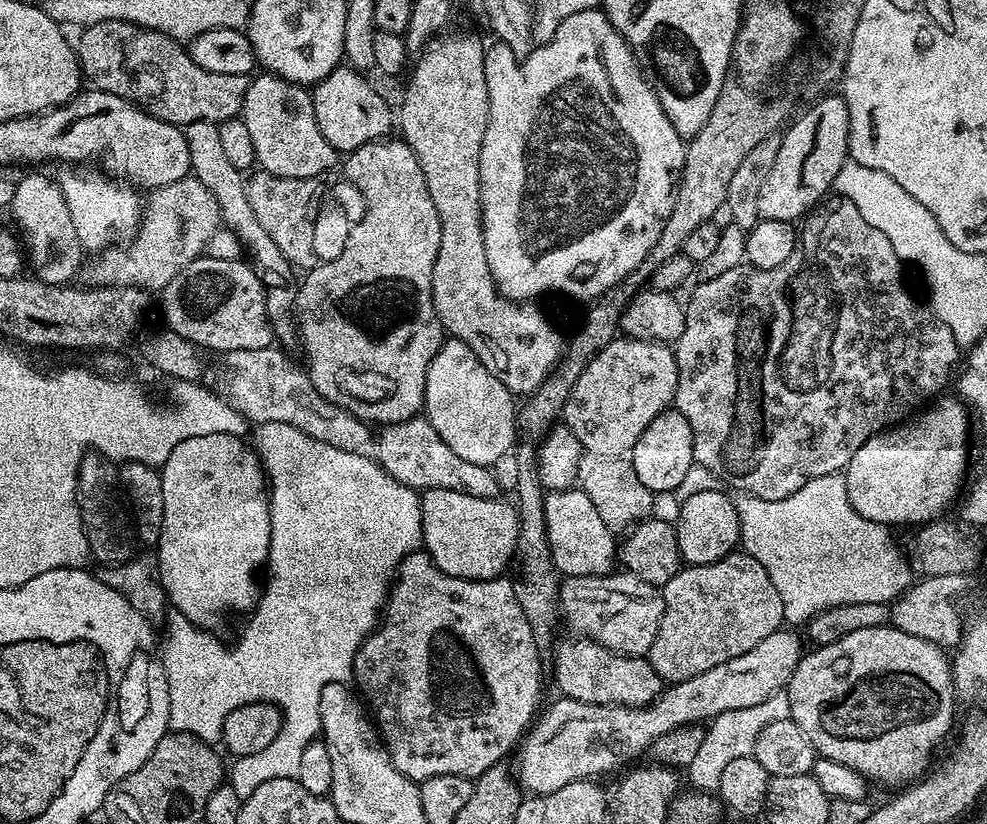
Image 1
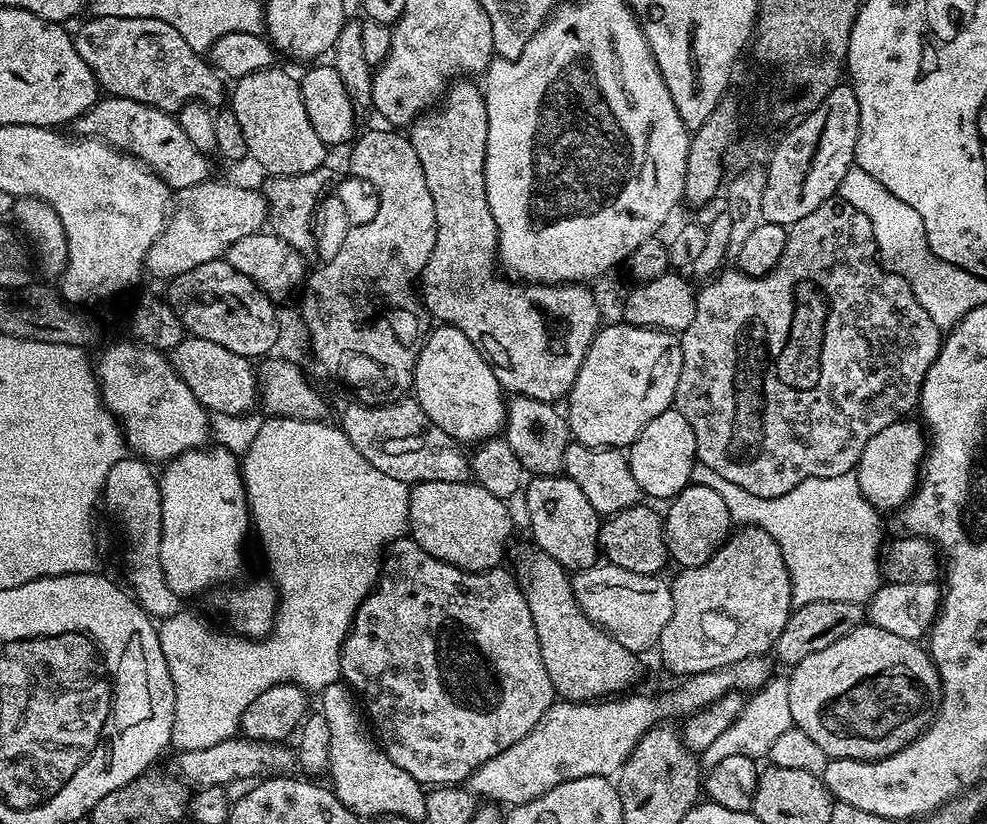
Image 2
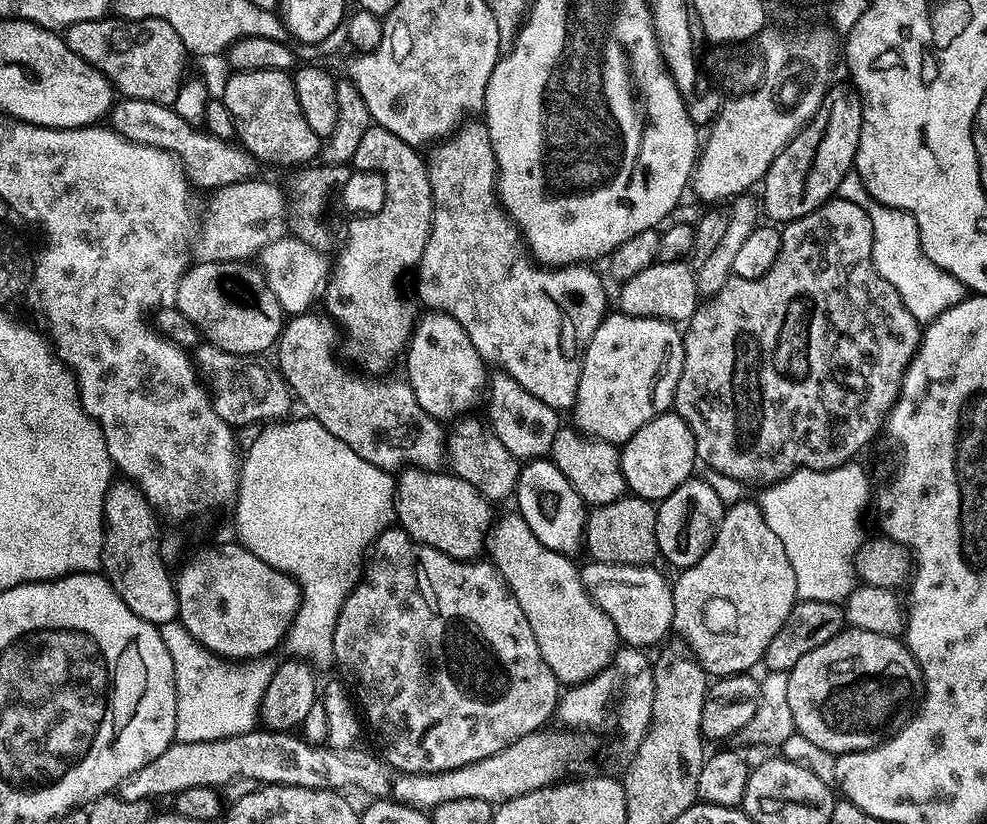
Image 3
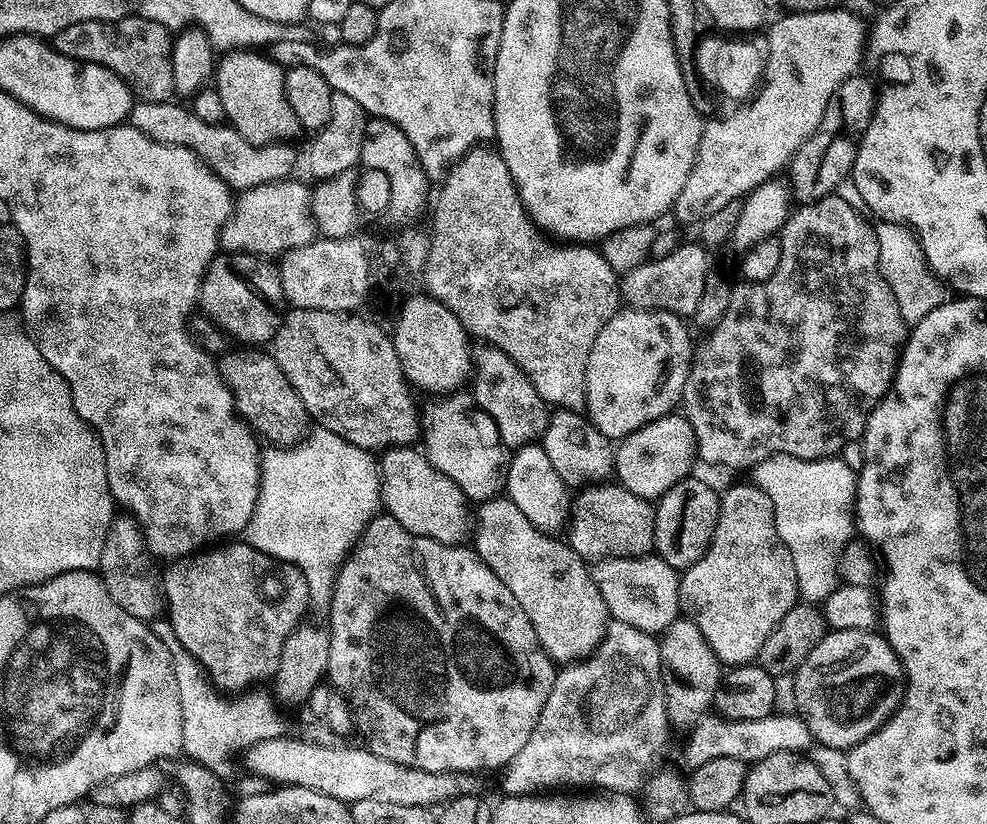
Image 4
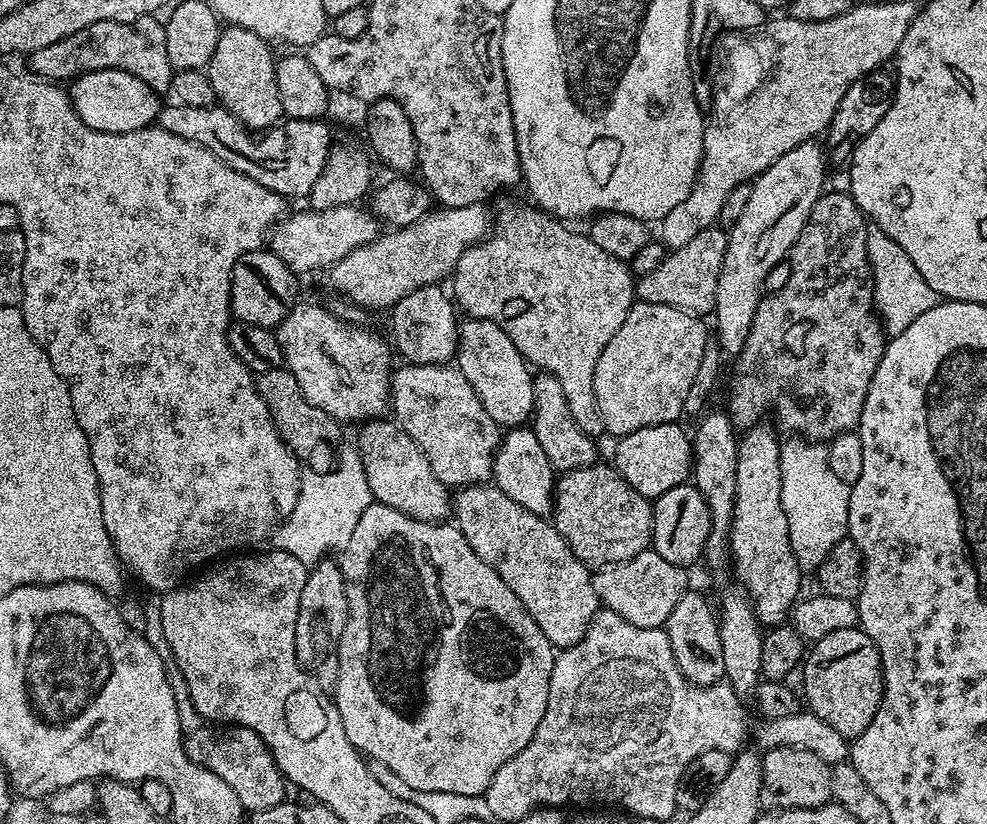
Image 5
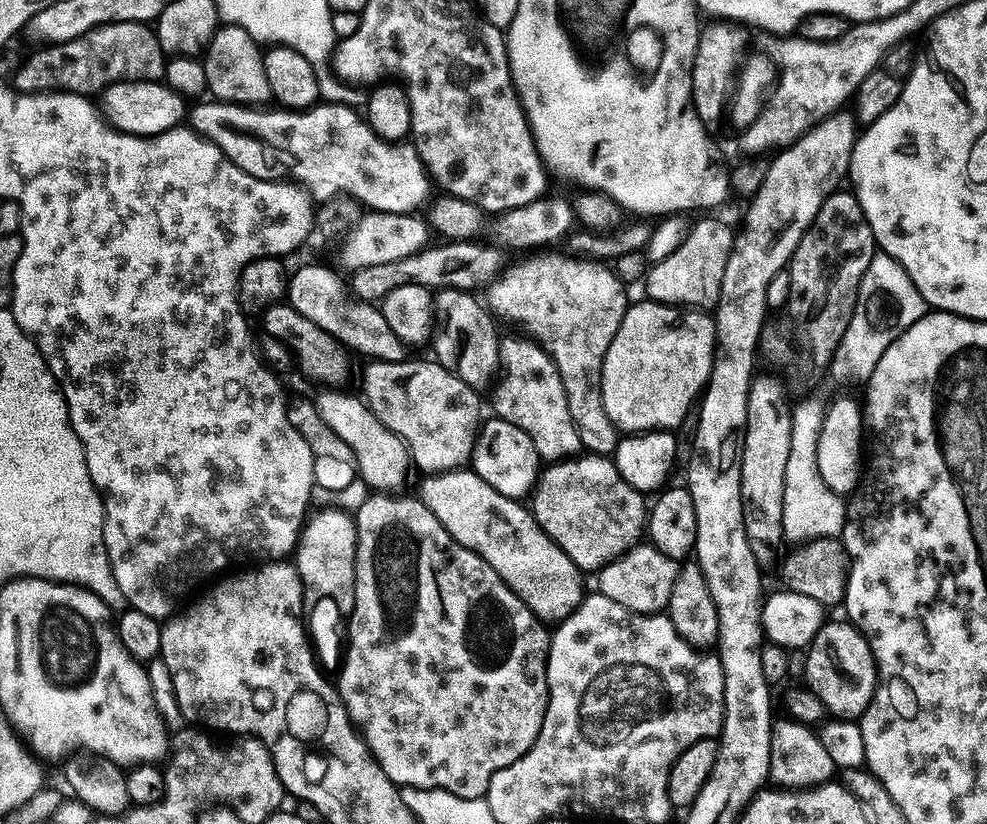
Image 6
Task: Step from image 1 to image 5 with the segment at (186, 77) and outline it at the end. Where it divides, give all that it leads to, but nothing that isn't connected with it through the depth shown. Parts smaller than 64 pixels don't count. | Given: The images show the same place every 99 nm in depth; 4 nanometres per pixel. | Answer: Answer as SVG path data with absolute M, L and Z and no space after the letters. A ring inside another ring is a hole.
M151 15L143 16L132 24L94 22L94 26L78 30L78 34L70 34L50 46L42 46L42 50L31 52L31 71L49 82L71 82L77 76L94 70L126 70L134 74L134 78L142 78L142 82L158 94L167 93L172 86L174 70L170 66L170 54L166 54L166 30L163 23L156 19L155 15Z

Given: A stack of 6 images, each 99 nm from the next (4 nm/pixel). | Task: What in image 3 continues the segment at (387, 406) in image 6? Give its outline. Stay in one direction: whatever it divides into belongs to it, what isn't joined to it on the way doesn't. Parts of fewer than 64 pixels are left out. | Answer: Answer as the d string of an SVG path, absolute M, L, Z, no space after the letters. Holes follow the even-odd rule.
M472 414L457 419L452 429L446 432L446 464L451 475L462 478L480 492L481 496L489 502L504 500L516 491L516 482L522 464L516 459L502 442L492 433L491 428L483 419L475 420ZM465 419L465 420L462 420Z

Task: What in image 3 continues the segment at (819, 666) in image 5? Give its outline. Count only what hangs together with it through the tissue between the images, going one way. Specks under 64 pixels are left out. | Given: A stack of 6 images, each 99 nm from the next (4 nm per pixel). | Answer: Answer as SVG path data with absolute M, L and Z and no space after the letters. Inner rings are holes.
M857 628L841 630L816 650L803 655L788 676L787 701L790 702L795 731L822 750L837 754L875 748L904 723L906 712L903 712L903 708L912 695L917 695L922 684L920 668L903 639L886 634L870 634L870 630Z

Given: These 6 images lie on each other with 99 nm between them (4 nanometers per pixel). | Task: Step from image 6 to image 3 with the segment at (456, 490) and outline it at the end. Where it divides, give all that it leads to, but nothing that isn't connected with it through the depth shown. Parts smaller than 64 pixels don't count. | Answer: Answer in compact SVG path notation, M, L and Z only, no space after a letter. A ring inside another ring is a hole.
M511 514L512 516L504 516L495 521L488 530L488 538L486 541L486 556L487 559L500 571L500 577L506 582L506 586L514 594L514 598L518 598L518 606L522 606L522 614L526 614L526 622L530 622L530 630L534 630L534 638L538 642L538 650L542 654L542 658L546 658L546 666L550 666L550 670L556 675L557 680L561 685L571 686L574 684L581 684L583 680L588 680L592 676L596 676L609 661L612 660L613 653L618 647L618 637L616 634L616 627L614 622L610 622L610 618L603 610L596 605L590 598L590 594L586 590L586 586L580 577L580 568L577 565L572 565L567 555L562 552L555 552L546 546L542 546L542 542L538 542L538 538L534 538L534 530L530 530L530 526L526 526L526 522L518 514Z

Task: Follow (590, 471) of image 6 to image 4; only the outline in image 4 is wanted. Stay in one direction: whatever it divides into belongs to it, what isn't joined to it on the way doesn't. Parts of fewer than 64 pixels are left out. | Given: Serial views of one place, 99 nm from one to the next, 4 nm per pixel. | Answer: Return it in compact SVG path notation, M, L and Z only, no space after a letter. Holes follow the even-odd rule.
M599 482L579 489L570 504L568 543L587 564L597 564L618 557L644 556L653 551L653 503L631 494L618 482Z

